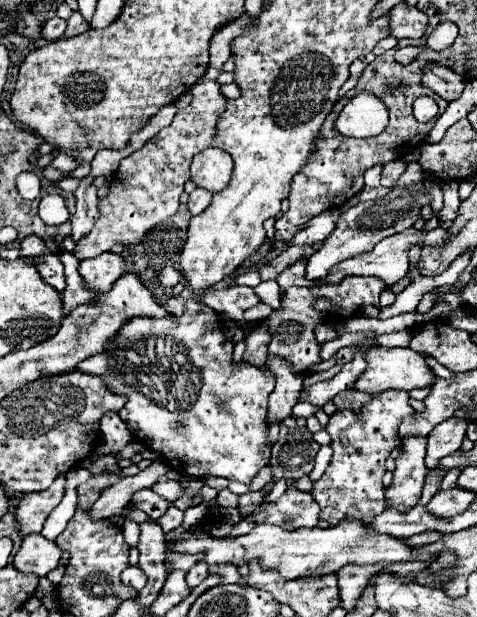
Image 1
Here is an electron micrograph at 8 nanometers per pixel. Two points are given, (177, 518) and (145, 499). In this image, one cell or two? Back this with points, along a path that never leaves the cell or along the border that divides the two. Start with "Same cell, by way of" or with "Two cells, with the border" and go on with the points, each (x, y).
Two cells, with the border (155, 521), (159, 519), (159, 517), (162, 517), (167, 512), (167, 509), (171, 507), (172, 504)

